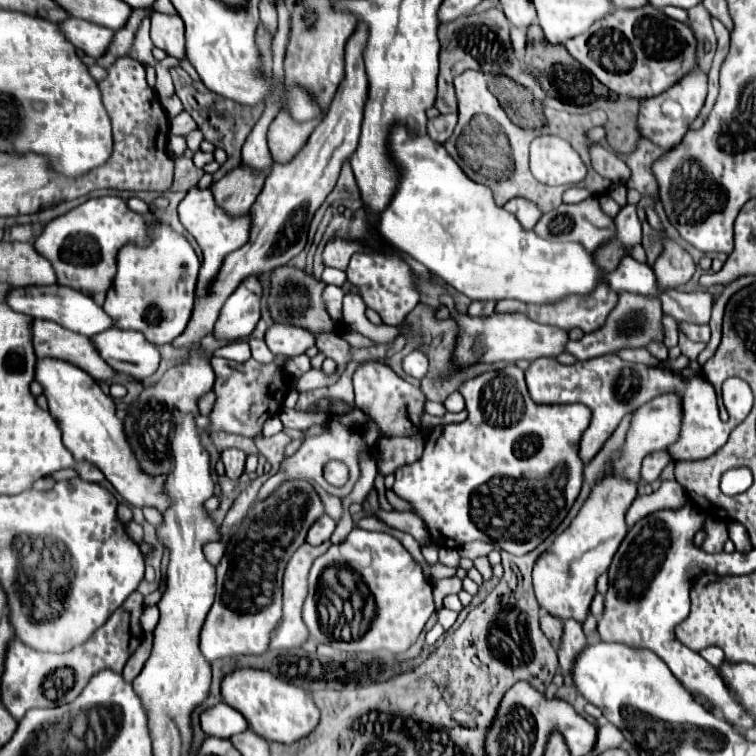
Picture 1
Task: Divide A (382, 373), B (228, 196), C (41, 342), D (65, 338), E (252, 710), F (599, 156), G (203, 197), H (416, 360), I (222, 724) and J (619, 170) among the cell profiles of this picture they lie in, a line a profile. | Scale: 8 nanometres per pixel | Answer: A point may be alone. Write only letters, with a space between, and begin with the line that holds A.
A
B
C D
E
F J
G
H
I

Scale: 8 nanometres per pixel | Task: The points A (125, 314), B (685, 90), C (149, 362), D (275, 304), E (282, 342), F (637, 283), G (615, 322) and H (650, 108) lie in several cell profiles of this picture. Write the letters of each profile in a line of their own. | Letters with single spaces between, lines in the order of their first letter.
A
B H
C
D
E
F
G

